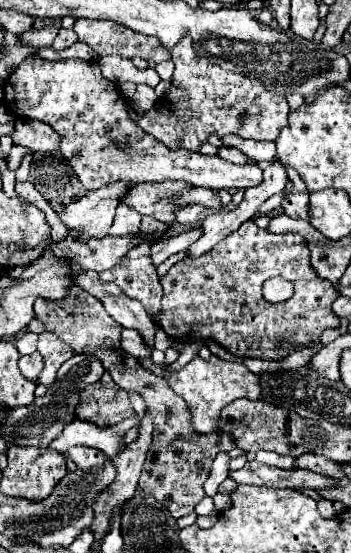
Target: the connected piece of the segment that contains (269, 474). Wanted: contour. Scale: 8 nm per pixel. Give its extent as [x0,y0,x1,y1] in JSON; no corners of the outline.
[231,460,329,490]

